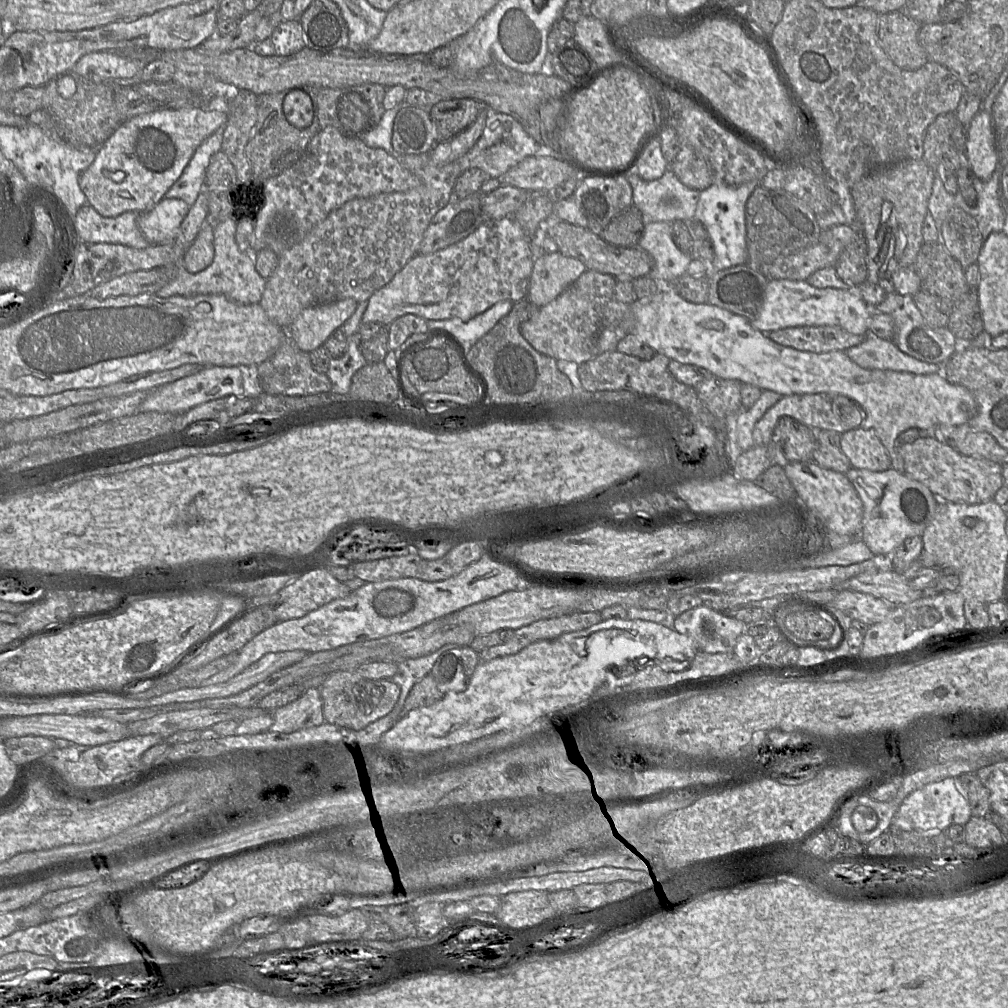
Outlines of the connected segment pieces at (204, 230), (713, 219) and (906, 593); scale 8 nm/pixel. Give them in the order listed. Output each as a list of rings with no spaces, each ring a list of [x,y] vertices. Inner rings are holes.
[[[208,209],[208,218],[202,224],[199,233],[194,239],[193,243],[188,247],[185,253],[182,256],[182,265],[190,273],[198,273],[206,269],[213,261],[214,258],[214,223],[210,220],[209,209]]]
[[[750,181],[736,187],[712,184],[699,193],[694,219],[706,228],[714,248],[714,259],[708,264],[711,271],[723,270],[748,262],[746,243],[746,203],[758,181]]]
[[[892,568],[855,576],[847,580],[842,588],[873,595],[892,606],[911,603],[923,595],[910,587],[903,573],[897,573]]]

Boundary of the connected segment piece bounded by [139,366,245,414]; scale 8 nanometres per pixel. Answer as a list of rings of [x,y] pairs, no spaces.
[[[238,366],[207,367],[196,374],[146,391],[149,392],[140,405],[139,412],[182,414],[195,406],[226,396],[245,397],[242,373]]]

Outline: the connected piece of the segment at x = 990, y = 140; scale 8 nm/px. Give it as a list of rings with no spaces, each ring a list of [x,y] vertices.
[[[981,109],[968,125],[966,156],[973,175],[982,181],[991,178],[998,163],[991,114]]]

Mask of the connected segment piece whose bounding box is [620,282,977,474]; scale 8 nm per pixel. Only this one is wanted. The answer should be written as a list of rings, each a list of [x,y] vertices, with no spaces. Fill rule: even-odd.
[[[673,282],[670,285],[662,285],[662,290],[652,296],[647,296],[644,298],[636,298],[630,305],[630,317],[626,318],[620,324],[621,333],[633,333],[642,342],[648,344],[652,347],[656,353],[661,353],[666,355],[668,358],[677,360],[681,363],[693,364],[699,367],[703,367],[709,370],[714,376],[727,379],[727,380],[738,380],[741,383],[751,384],[760,388],[761,390],[771,390],[782,396],[789,396],[794,394],[816,394],[816,393],[826,393],[829,395],[843,395],[849,399],[857,402],[865,411],[866,419],[861,423],[860,427],[863,429],[874,429],[876,435],[880,439],[881,443],[887,450],[889,458],[891,460],[891,468],[899,472],[900,474],[905,474],[905,466],[902,456],[899,454],[895,447],[896,438],[904,431],[910,428],[916,428],[920,431],[931,432],[934,428],[939,425],[948,425],[956,427],[966,427],[969,420],[971,420],[977,411],[976,401],[971,394],[971,392],[961,385],[954,385],[949,383],[938,373],[917,375],[908,372],[897,372],[892,370],[879,370],[879,369],[865,369],[853,362],[845,353],[845,351],[831,351],[825,353],[814,353],[809,351],[800,351],[792,347],[782,346],[771,340],[767,333],[761,332],[755,329],[750,320],[747,318],[734,314],[726,309],[720,308],[718,306],[712,305],[710,303],[692,303],[687,301],[682,296],[680,296],[676,290],[673,288]]]

